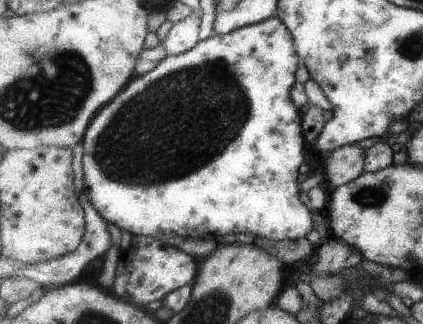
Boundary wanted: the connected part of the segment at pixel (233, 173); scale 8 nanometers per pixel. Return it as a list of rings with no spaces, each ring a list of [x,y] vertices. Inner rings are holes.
[[[271,16],[258,24],[245,26],[225,35],[211,35],[181,55],[167,56],[149,73],[135,76],[125,89],[109,105],[106,105],[106,109],[98,113],[83,139],[83,144],[86,145],[84,165],[88,167],[84,171],[84,192],[87,197],[94,203],[106,222],[116,225],[121,231],[127,230],[140,236],[152,237],[165,244],[175,236],[204,240],[212,235],[226,237],[232,233],[234,235],[250,233],[254,239],[263,238],[274,243],[305,238],[312,230],[312,212],[300,201],[298,177],[300,177],[300,165],[305,163],[304,156],[310,149],[305,141],[302,126],[304,110],[294,104],[292,99],[299,59],[293,35],[290,34],[285,22],[277,16]]]

